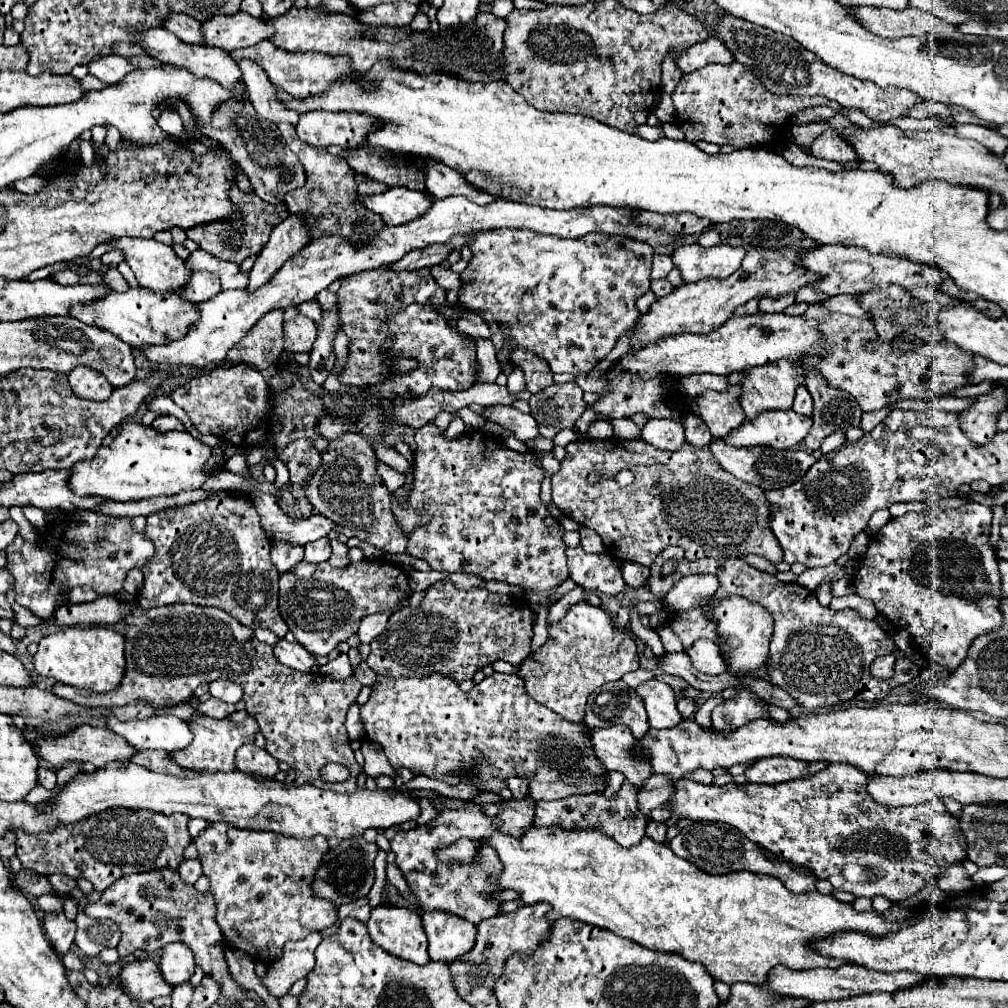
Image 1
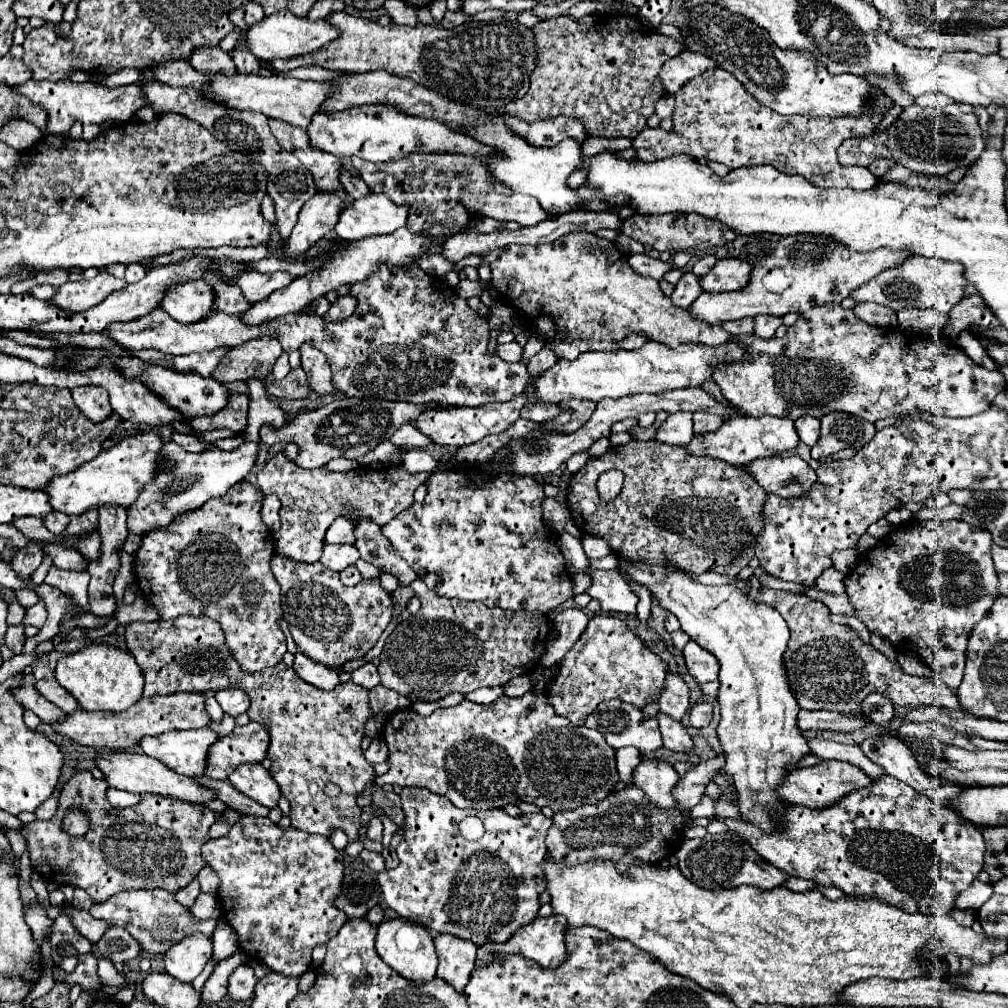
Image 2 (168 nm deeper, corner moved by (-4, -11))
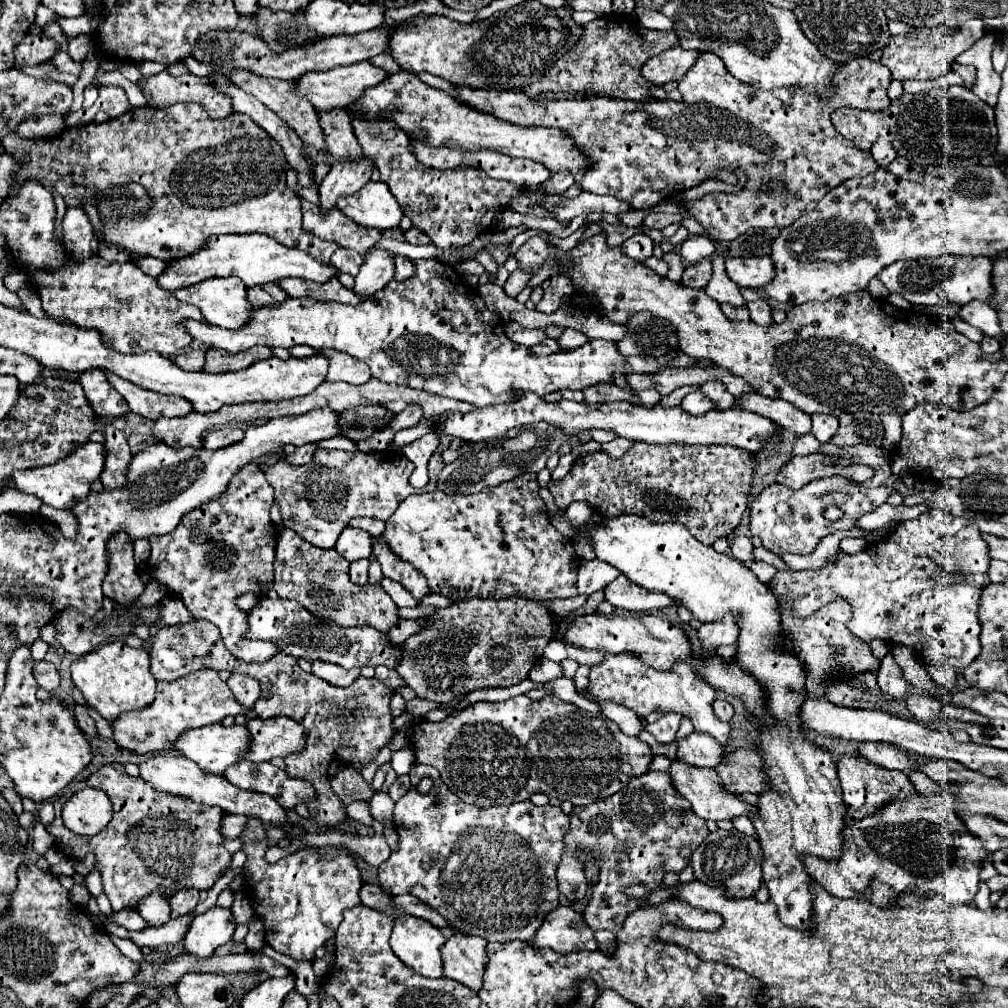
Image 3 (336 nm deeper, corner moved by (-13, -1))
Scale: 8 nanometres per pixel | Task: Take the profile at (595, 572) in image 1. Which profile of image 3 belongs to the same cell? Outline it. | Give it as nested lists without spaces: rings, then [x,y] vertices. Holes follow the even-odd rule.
[[[622,573],[604,587],[604,593],[606,593],[606,599],[614,607],[622,607],[628,611],[638,611],[638,613],[674,605],[674,601],[668,595],[646,591],[646,589],[638,587],[636,583],[630,583],[630,579]]]

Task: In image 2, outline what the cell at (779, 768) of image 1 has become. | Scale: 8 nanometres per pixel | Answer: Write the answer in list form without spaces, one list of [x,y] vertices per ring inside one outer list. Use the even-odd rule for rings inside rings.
[[[823,761],[815,767],[801,767],[795,769],[793,773],[787,775],[785,783],[779,787],[779,795],[795,805],[801,807],[809,807],[809,809],[825,809],[831,807],[833,803],[837,803],[839,799],[843,799],[845,795],[859,791],[863,787],[869,787],[873,781],[857,767],[845,761]]]

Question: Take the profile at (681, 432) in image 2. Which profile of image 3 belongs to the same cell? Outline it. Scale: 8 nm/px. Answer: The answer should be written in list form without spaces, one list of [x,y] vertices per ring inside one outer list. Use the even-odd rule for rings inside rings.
[[[694,391],[694,393],[688,393],[688,395],[682,399],[680,407],[682,407],[688,415],[698,417],[698,415],[704,415],[706,411],[710,411],[714,405],[712,405],[712,401],[710,401],[708,397],[704,397],[700,391]]]

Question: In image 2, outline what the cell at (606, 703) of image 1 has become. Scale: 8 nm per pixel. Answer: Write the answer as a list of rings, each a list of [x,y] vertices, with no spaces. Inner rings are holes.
[[[603,701],[585,721],[587,727],[597,729],[613,749],[633,745],[641,753],[653,753],[663,747],[659,723],[645,719],[641,709],[623,701]]]

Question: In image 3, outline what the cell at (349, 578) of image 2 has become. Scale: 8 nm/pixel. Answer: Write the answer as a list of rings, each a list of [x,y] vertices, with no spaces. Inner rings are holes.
[[[368,561],[350,563],[350,579],[356,585],[366,585],[368,583]]]

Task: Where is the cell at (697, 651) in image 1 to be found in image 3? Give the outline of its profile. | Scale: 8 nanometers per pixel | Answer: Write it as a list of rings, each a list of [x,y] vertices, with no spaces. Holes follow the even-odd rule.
[[[726,615],[724,619],[716,623],[704,623],[698,629],[698,641],[704,649],[714,651],[720,645],[734,645],[738,637],[738,625],[734,623],[732,615]]]

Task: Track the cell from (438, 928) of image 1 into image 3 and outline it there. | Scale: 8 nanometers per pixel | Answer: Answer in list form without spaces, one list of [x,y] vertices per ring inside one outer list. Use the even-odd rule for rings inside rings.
[[[454,931],[452,937],[442,945],[442,959],[444,977],[480,991],[486,965],[486,939]]]

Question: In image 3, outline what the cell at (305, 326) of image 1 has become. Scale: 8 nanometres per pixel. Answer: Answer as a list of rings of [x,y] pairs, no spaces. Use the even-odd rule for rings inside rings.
[[[316,351],[326,355],[326,359],[330,359],[330,367],[328,367],[328,375],[326,381],[346,381],[352,385],[362,385],[370,379],[370,371],[368,367],[358,361],[352,359],[350,355],[342,355],[338,351]]]

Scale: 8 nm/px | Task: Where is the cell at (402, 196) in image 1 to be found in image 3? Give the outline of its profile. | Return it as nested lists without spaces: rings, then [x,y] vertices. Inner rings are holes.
[[[384,181],[366,183],[356,195],[338,199],[338,209],[362,227],[392,229],[404,217],[402,207]]]

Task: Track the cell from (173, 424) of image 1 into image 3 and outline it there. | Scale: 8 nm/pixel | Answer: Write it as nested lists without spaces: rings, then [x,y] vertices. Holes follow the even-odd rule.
[[[222,427],[222,429],[214,429],[206,435],[206,439],[202,441],[202,447],[206,449],[218,449],[218,447],[228,447],[230,443],[236,443],[244,437],[244,431],[240,427]]]

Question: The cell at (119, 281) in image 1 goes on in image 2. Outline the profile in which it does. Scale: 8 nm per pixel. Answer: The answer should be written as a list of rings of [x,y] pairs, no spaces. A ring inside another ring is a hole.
[[[99,271],[95,279],[81,279],[81,281],[67,281],[65,285],[57,287],[55,295],[49,301],[49,305],[55,305],[59,309],[65,309],[69,313],[81,313],[97,303],[105,301],[107,295],[125,289],[127,281],[117,279],[109,275],[107,271]]]

